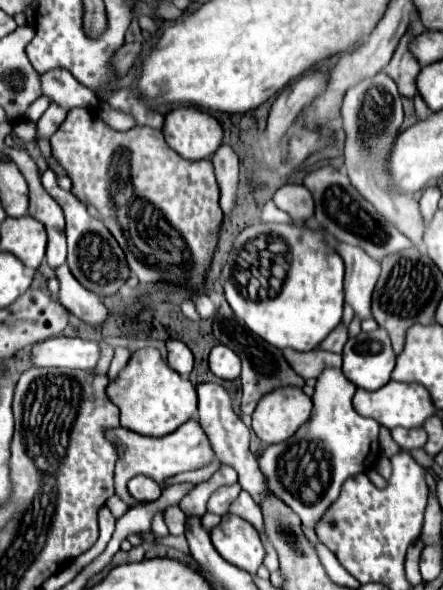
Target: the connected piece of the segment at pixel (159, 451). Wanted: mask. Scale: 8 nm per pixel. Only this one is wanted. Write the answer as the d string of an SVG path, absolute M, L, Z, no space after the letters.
M186 421L184 425L180 425L180 429L176 429L176 433L170 433L168 437L144 437L138 435L130 429L124 427L116 427L116 429L108 429L106 431L108 441L112 441L112 445L116 447L118 453L118 463L116 463L116 493L124 499L126 495L126 481L124 475L146 475L155 480L162 488L165 488L165 482L178 473L184 471L194 471L200 469L204 465L208 465L214 459L214 451L212 445L206 437L206 433L202 431L198 421Z

